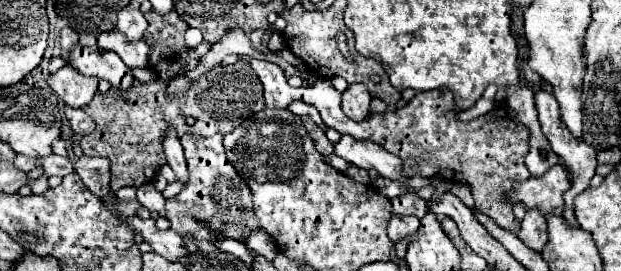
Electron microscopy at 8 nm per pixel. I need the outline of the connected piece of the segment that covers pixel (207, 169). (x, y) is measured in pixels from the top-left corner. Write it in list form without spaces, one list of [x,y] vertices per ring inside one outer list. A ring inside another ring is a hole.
[[[187,135],[181,139],[181,145],[185,149],[185,157],[189,163],[189,183],[177,197],[167,199],[165,203],[165,213],[171,221],[171,229],[175,229],[181,235],[191,233],[195,239],[205,239],[211,243],[215,243],[219,235],[221,239],[227,237],[247,243],[247,237],[253,231],[259,231],[261,225],[253,215],[251,189],[225,157],[223,137],[213,135],[203,139]]]

